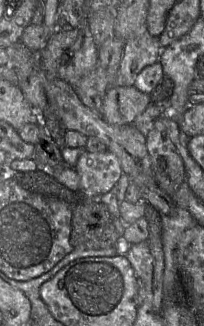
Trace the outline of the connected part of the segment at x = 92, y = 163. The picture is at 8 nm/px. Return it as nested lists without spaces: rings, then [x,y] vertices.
[[[82,150],[74,170],[80,176],[80,198],[98,198],[109,192],[123,174],[117,156],[109,150],[89,152]]]

